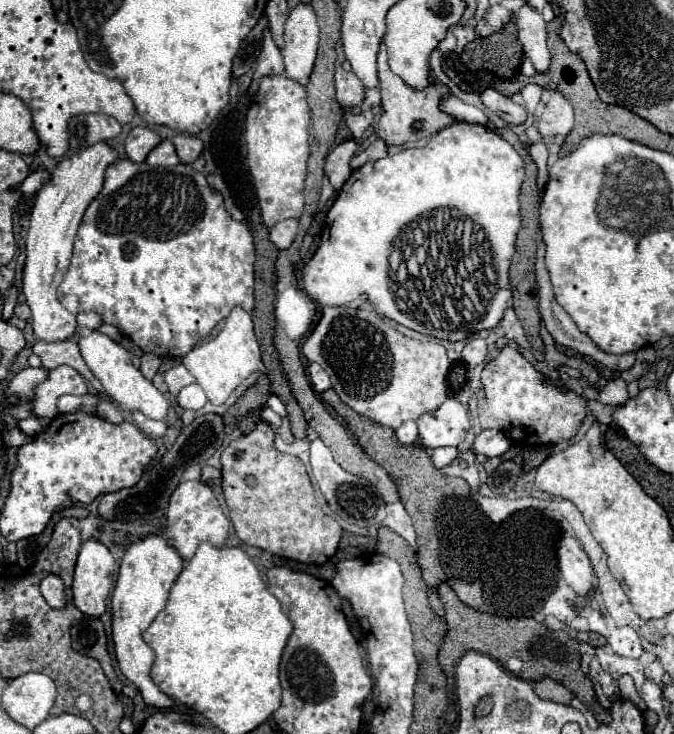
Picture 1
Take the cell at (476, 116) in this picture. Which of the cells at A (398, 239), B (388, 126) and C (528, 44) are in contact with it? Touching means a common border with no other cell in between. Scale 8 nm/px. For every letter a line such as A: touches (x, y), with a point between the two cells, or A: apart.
A: touches (479, 123)
B: touches (442, 111)
C: apart

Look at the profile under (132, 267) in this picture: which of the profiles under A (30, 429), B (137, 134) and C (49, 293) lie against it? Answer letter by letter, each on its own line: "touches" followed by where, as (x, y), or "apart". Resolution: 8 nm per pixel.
A: apart
B: touches (131, 159)
C: touches (74, 239)

